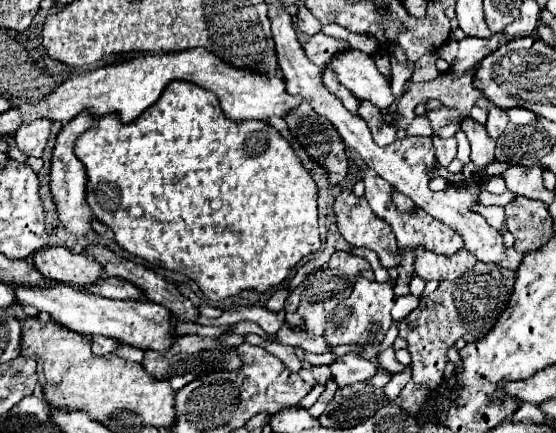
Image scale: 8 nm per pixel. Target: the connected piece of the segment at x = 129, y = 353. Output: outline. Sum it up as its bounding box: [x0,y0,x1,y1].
[116,346,144,362]

